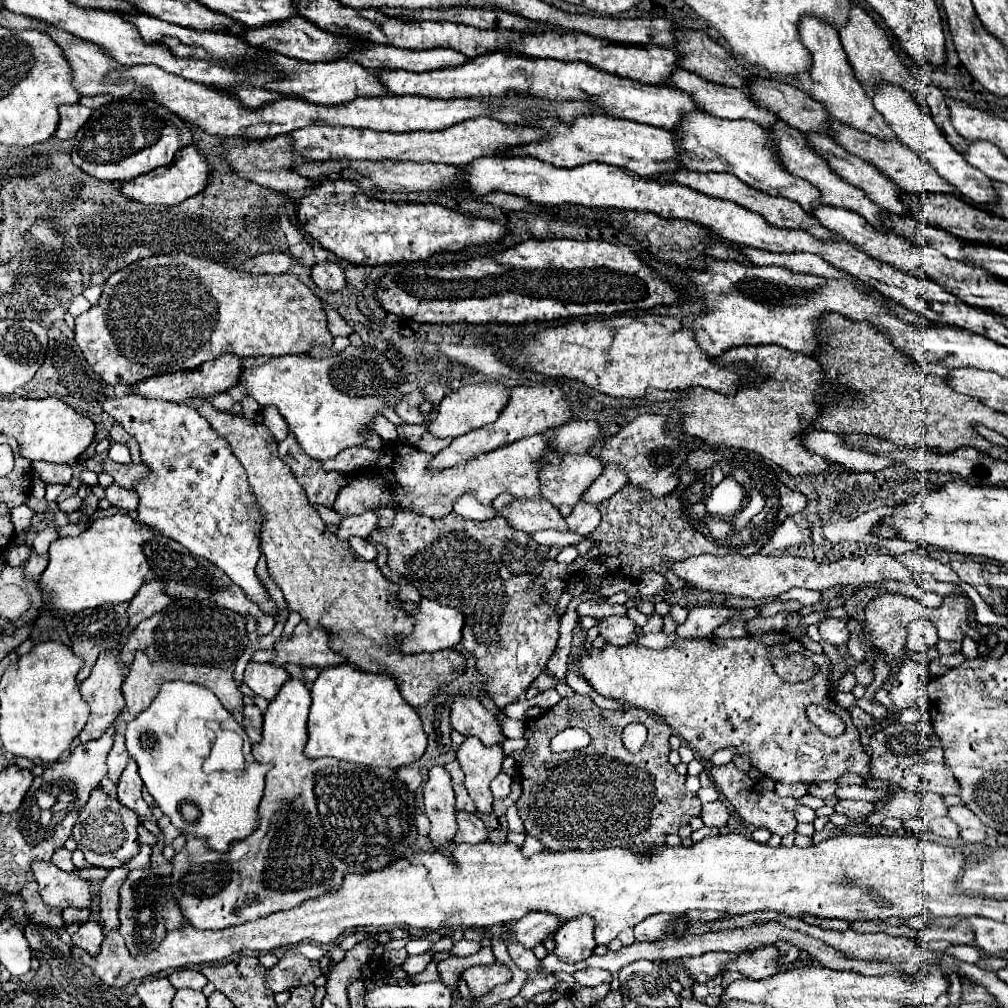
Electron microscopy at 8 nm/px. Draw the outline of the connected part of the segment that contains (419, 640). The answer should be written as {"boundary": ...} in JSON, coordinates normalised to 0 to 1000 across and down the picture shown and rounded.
{"boundary":[[[420,593],[416,597],[416,607],[412,609],[412,625],[410,629],[400,633],[398,645],[402,649],[443,645],[457,637],[457,625],[459,625],[457,605]]]}

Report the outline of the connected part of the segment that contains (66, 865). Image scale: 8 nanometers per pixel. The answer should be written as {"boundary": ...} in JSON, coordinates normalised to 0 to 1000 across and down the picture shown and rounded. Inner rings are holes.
{"boundary":[[[66,841],[55,843],[51,855],[53,855],[55,859],[59,859],[61,863],[64,863],[64,865],[72,865],[72,863],[74,863],[74,859],[72,859],[72,855],[70,855],[70,845],[68,845]]]}

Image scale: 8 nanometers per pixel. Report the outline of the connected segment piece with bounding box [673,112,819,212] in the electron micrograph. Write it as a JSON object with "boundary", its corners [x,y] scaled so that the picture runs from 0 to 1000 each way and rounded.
{"boundary":[[[699,111],[682,113],[682,117],[678,117],[678,129],[670,129],[668,133],[674,137],[674,161],[678,161],[682,169],[729,173],[733,179],[759,192],[777,194],[795,202],[799,210],[805,210],[807,200],[813,200],[813,188],[801,179],[785,175],[775,165],[767,149],[765,133],[745,119],[715,119]]]}

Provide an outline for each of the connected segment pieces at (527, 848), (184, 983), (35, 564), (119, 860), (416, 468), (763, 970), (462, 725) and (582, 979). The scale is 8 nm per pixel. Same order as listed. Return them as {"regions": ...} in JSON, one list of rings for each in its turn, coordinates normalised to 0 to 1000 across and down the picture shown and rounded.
{"regions":[[[[523,829],[523,831],[521,831],[521,835],[519,835],[519,839],[517,839],[519,849],[529,849],[529,847],[537,845],[539,841],[541,841],[541,839],[539,839],[533,831],[529,831],[529,829]]],[[[189,960],[174,962],[168,968],[168,972],[174,980],[191,980],[191,982],[199,982],[205,976],[205,970],[197,962],[189,962]]],[[[31,548],[31,556],[27,558],[25,563],[33,563],[33,567],[35,567],[35,577],[37,577],[37,573],[41,571],[41,567],[47,563],[47,554],[45,554],[45,552],[37,552],[35,548]]],[[[96,782],[90,786],[86,800],[78,806],[78,812],[72,819],[72,831],[90,859],[112,863],[116,859],[122,859],[126,851],[138,845],[136,819],[138,812],[132,808],[132,804],[126,804],[116,792],[108,792],[100,782]]],[[[525,433],[509,440],[497,442],[495,446],[477,450],[475,454],[465,454],[455,462],[449,462],[432,470],[426,468],[426,458],[430,450],[422,450],[408,440],[390,438],[390,440],[378,442],[372,448],[376,450],[370,462],[372,470],[376,470],[378,474],[378,484],[388,488],[388,498],[372,506],[376,512],[374,524],[382,526],[384,522],[388,522],[392,510],[402,504],[408,506],[410,510],[420,510],[424,514],[441,514],[443,510],[449,508],[449,500],[457,490],[469,490],[477,500],[487,500],[489,494],[495,492],[497,488],[505,488],[513,494],[535,492],[533,468],[535,464],[539,464],[537,454],[545,448],[545,442],[539,433]]],[[[753,938],[749,942],[733,942],[731,946],[733,946],[733,954],[723,954],[723,958],[719,958],[717,964],[731,962],[745,972],[759,972],[773,964],[771,942],[767,938]]],[[[453,692],[447,698],[447,718],[459,730],[473,730],[481,740],[499,738],[495,712],[477,700],[473,692]]],[[[580,960],[568,966],[572,976],[576,978],[594,978],[594,976],[604,976],[608,970],[602,962],[592,962],[592,960]]]]}

